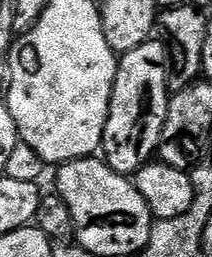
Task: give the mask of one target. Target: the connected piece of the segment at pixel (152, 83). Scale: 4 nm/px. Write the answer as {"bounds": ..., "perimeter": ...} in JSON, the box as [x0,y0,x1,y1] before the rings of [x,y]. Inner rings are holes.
{"bounds":[100,38,171,177],"perimeter":[[[151,38],[136,50],[121,53],[100,149],[101,159],[121,176],[133,177],[155,159],[171,98],[166,86],[167,71],[168,53],[161,39]]]}

